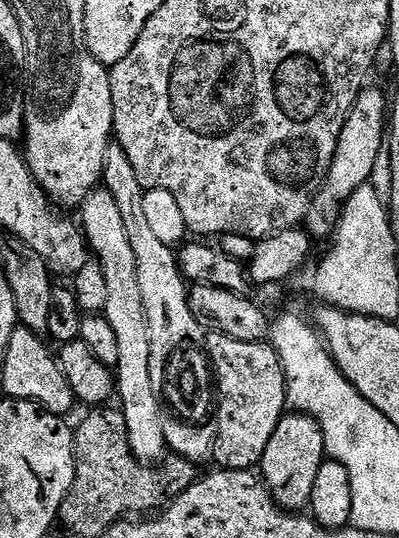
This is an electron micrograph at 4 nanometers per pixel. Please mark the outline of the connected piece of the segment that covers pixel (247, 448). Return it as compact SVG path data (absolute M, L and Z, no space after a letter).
M209 334L206 339L206 354L210 360L210 366L214 372L215 386L217 388L220 386L220 431L219 431L219 427L218 427L218 434L215 436L215 439L214 439L214 446L212 448L211 458L213 460L216 459L215 466L217 468L220 468L220 469L223 469L226 471L250 471L250 470L253 470L253 468L255 468L257 466L257 464L259 464L260 458L262 457L262 453L266 453L266 444L268 444L268 442L270 442L270 437L274 437L274 429L278 429L278 421L282 418L282 416L285 415L286 408L288 407L288 390L286 389L286 377L284 376L284 370L282 369L282 361L278 357L278 353L276 352L276 350L274 350L272 348L271 342L261 341L258 343L251 343L250 341L234 341L233 339L231 339L230 337L226 337L225 335Z

